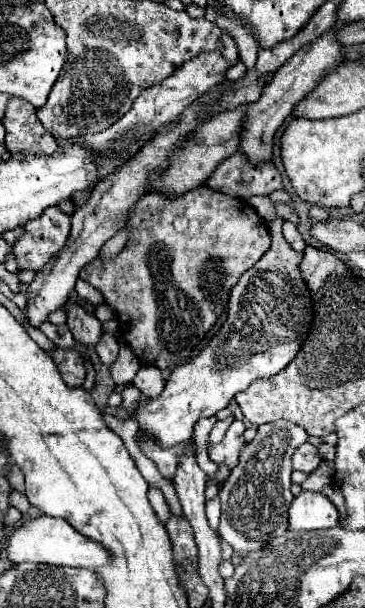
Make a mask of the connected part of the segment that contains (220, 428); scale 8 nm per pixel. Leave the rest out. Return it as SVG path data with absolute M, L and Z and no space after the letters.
M230 416L225 420L218 420L215 424L214 428L210 432L208 438L208 448L212 446L212 444L221 442L225 436L226 430L229 428L230 424L234 421L234 417Z

